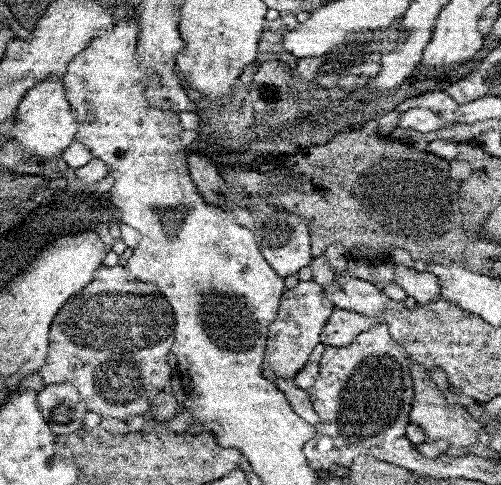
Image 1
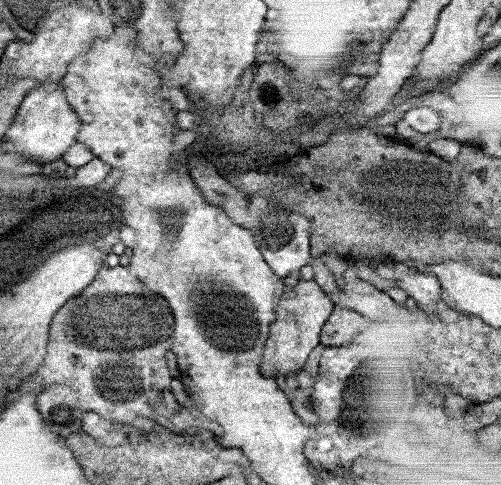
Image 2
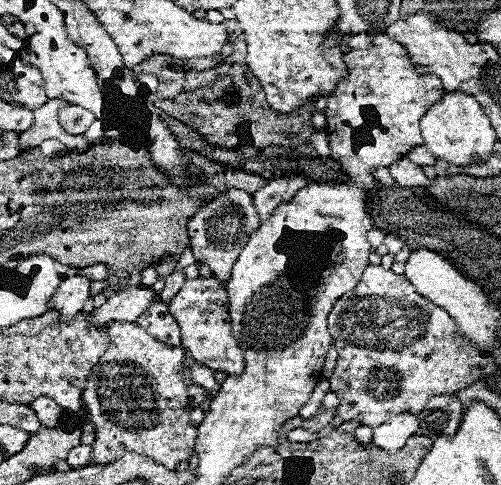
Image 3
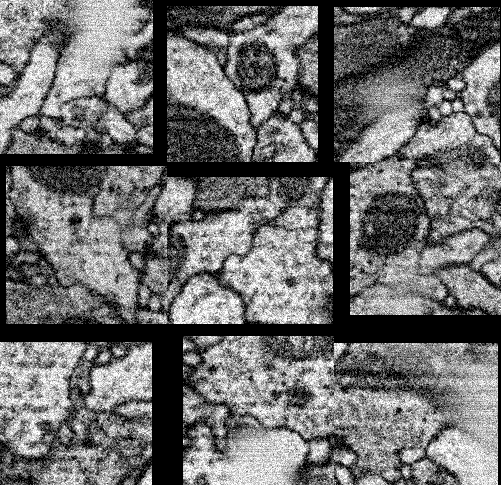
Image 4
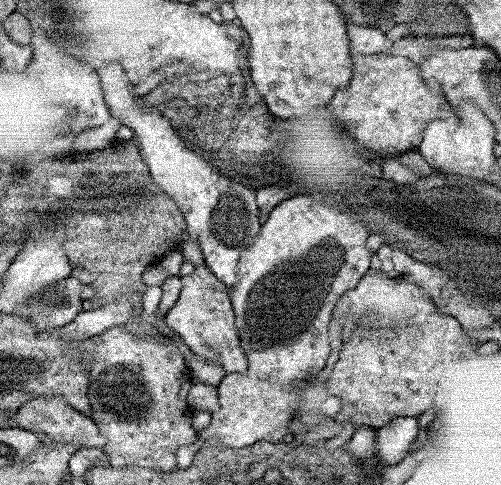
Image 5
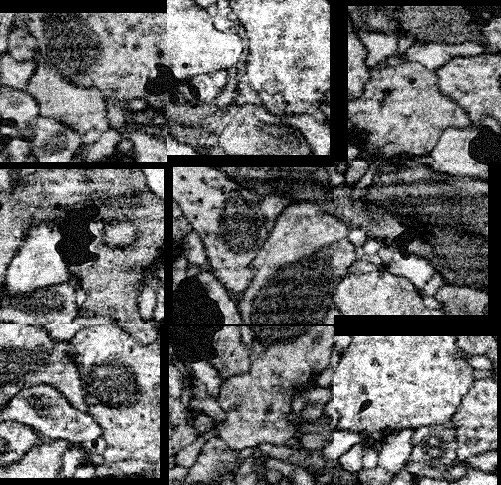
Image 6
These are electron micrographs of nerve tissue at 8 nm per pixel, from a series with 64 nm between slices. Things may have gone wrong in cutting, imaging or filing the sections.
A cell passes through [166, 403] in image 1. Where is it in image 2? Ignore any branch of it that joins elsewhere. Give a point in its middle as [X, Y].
[185, 420]

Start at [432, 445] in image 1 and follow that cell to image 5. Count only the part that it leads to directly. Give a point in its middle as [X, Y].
[94, 458]

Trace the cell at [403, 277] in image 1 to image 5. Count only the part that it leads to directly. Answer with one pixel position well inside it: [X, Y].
[52, 307]

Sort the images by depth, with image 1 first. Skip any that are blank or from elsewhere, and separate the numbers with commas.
1, 2, 3, 4, 5, 6

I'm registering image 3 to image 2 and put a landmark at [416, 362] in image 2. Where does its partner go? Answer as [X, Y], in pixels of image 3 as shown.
[84, 362]

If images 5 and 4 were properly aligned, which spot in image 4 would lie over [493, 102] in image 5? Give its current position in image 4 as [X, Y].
[172, 279]

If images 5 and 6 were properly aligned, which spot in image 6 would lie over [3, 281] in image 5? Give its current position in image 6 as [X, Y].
[0, 287]

